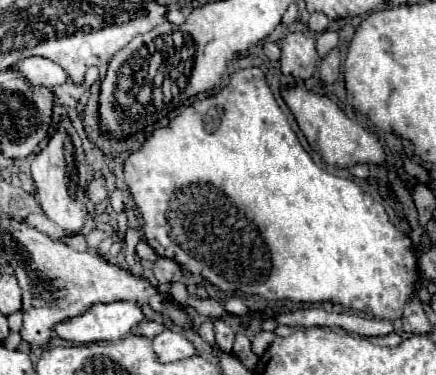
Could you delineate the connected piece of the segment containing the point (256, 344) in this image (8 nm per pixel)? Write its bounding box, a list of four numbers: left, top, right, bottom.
[253,331,275,355]

